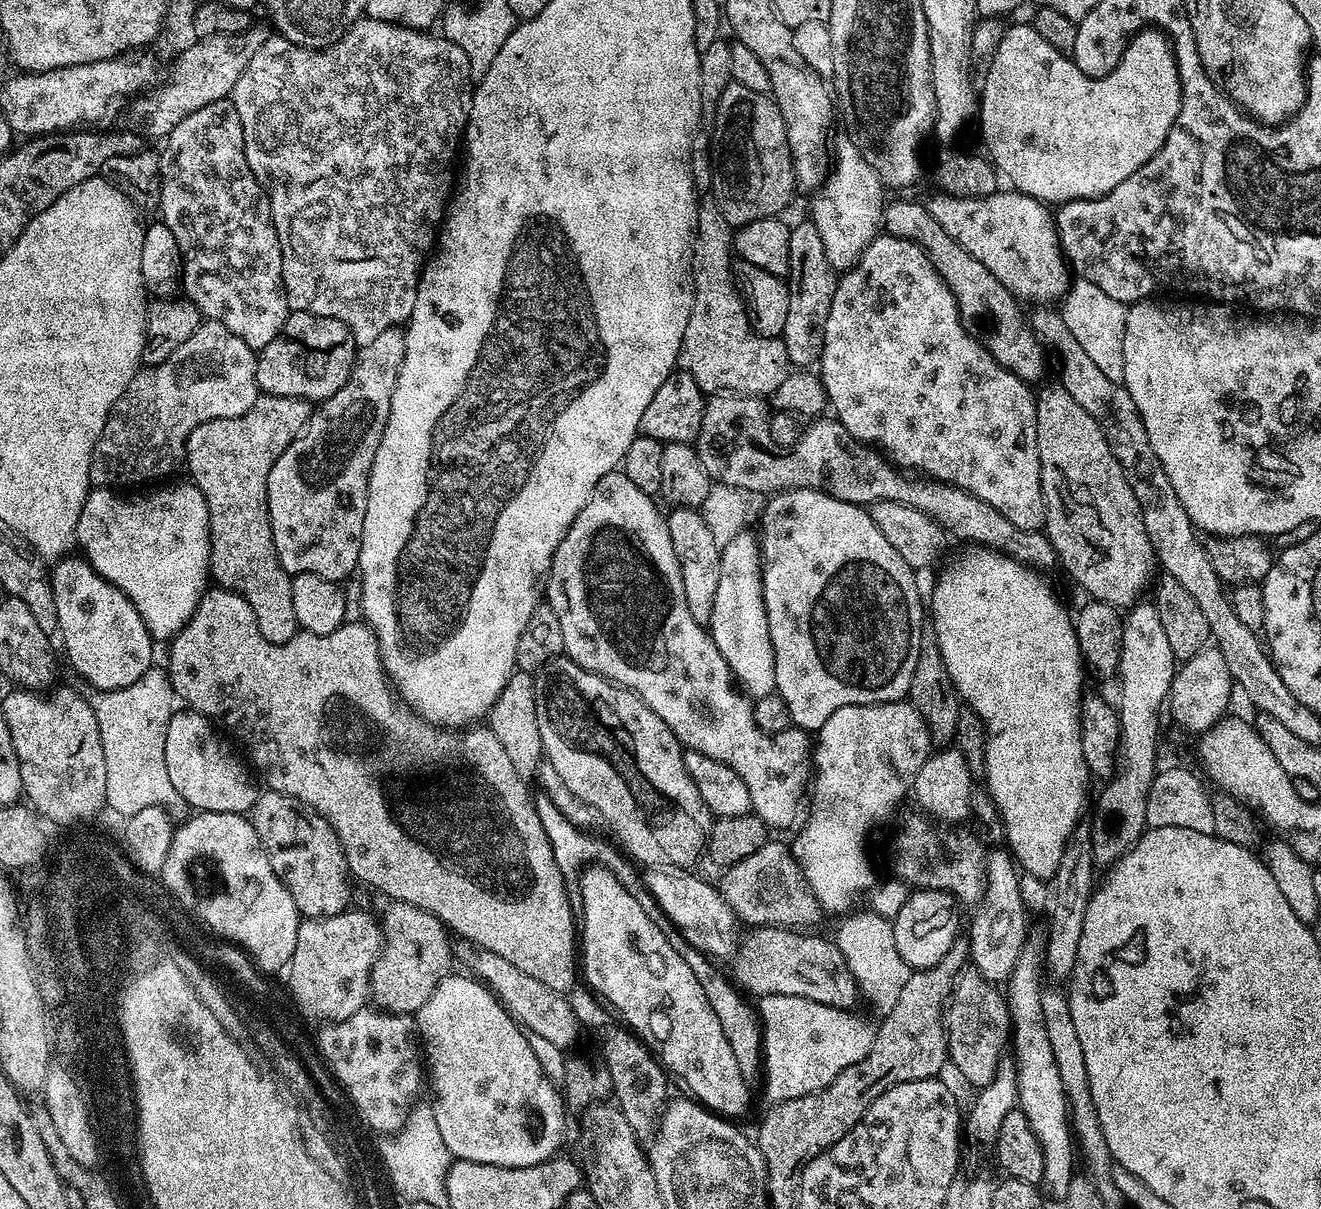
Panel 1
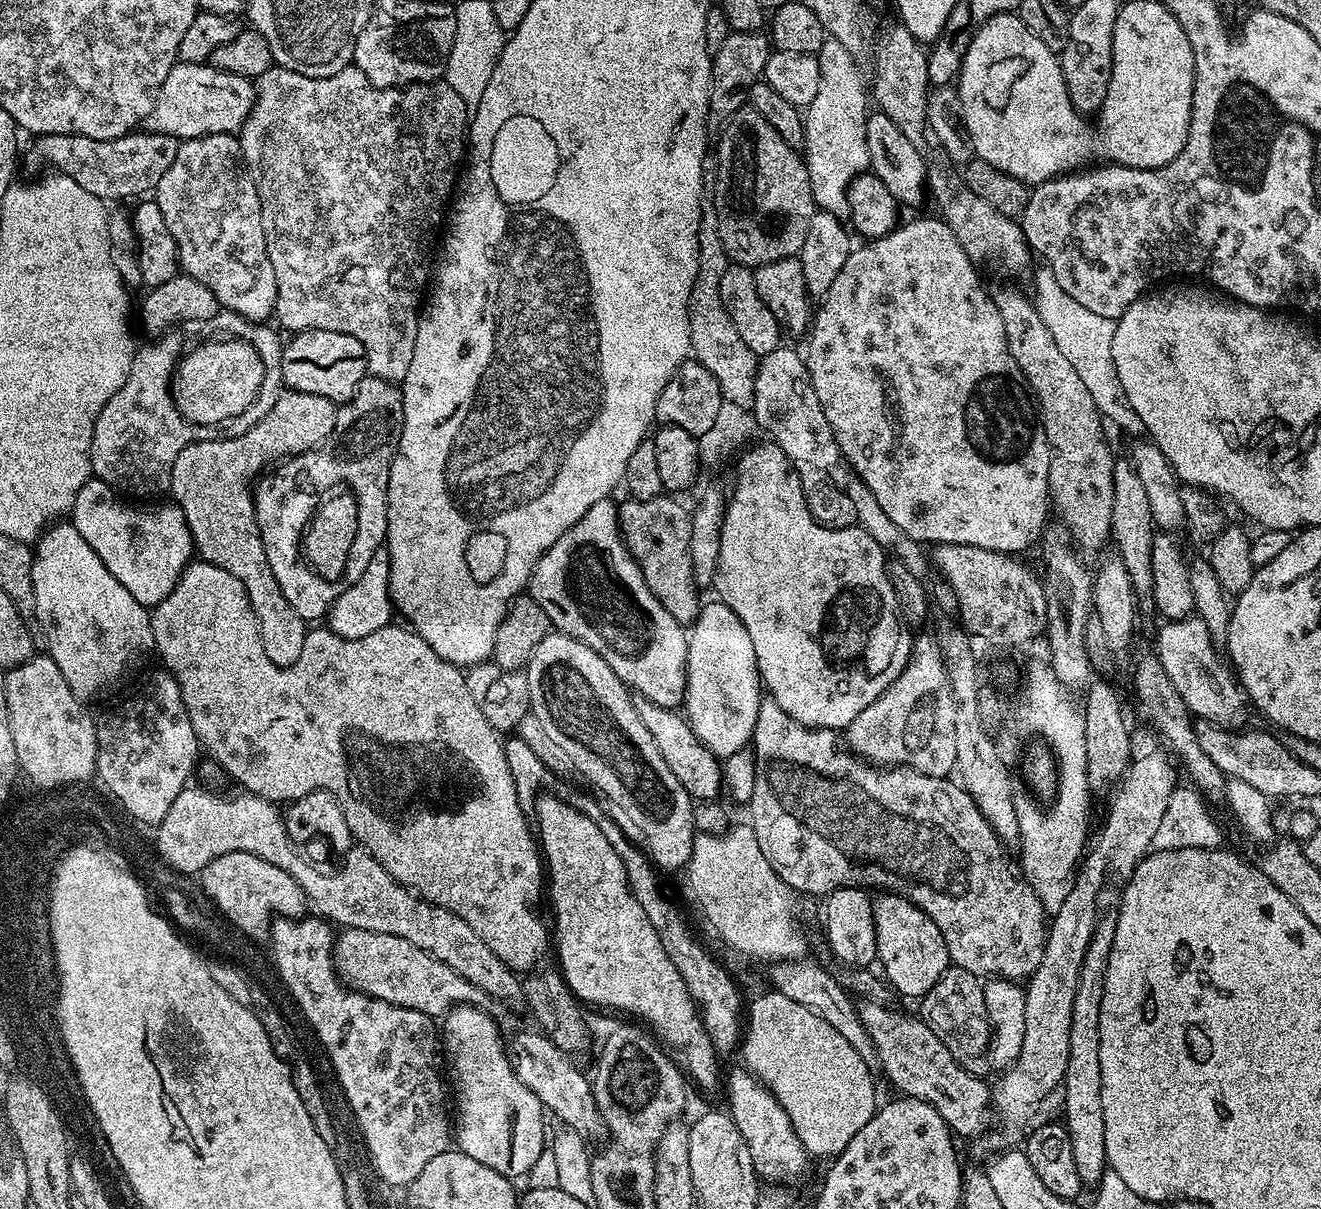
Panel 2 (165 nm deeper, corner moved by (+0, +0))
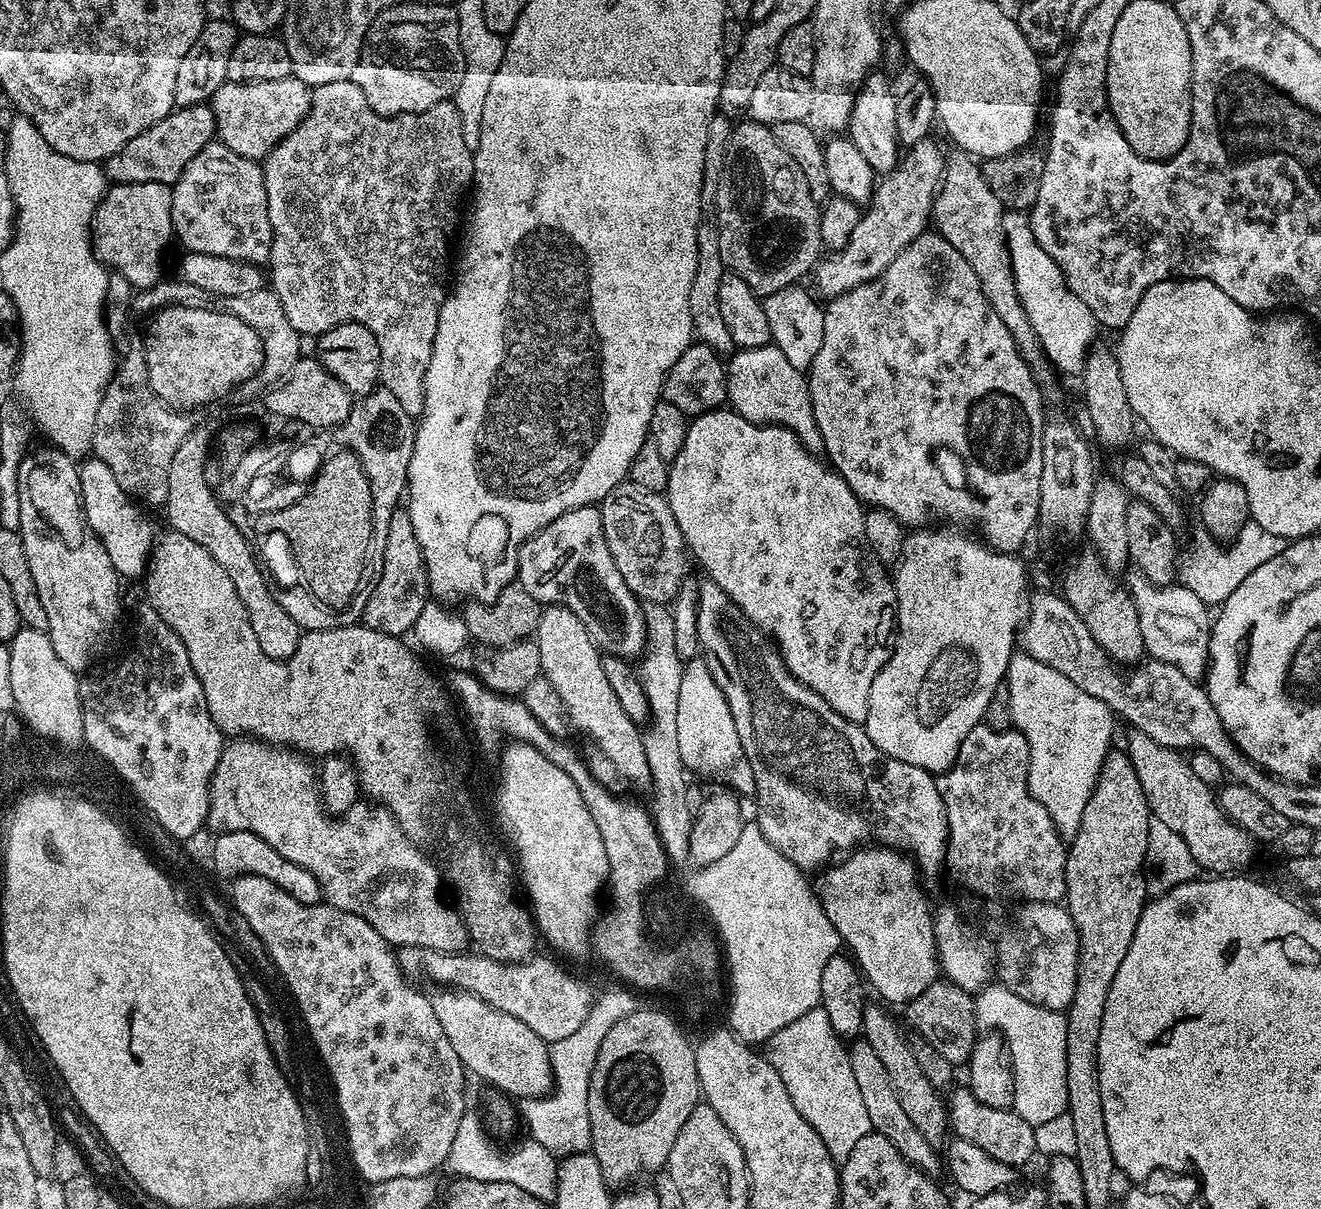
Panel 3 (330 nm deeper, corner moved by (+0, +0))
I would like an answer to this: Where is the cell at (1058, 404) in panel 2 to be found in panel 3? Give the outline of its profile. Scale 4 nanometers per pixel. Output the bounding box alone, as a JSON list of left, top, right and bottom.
[931,150,1057,393]

